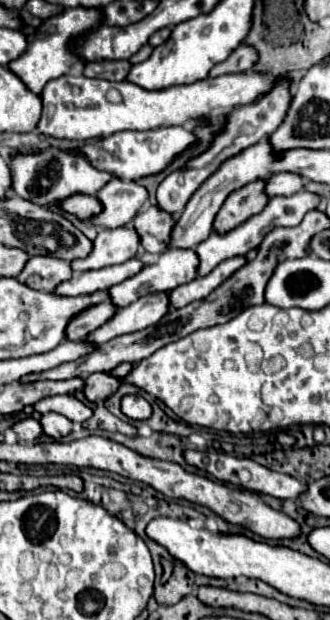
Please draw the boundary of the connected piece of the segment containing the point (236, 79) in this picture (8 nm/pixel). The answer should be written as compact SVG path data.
M234 73L208 77L202 81L194 81L190 85L174 85L170 89L148 91L140 85L120 81L110 83L104 79L88 79L84 75L62 75L54 81L46 83L42 89L42 119L38 123L38 131L44 135L52 135L58 139L100 139L118 131L136 129L160 129L166 125L186 125L194 121L194 117L224 117L238 105L248 105L256 101L260 95L268 93L274 85L274 77L266 77L260 73Z

